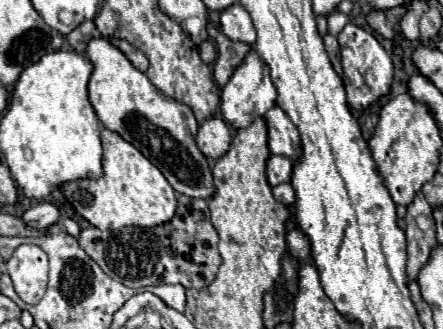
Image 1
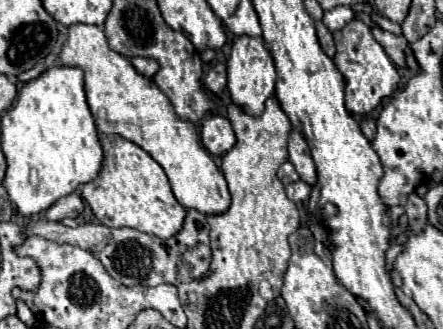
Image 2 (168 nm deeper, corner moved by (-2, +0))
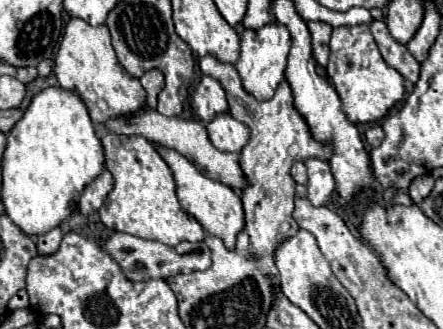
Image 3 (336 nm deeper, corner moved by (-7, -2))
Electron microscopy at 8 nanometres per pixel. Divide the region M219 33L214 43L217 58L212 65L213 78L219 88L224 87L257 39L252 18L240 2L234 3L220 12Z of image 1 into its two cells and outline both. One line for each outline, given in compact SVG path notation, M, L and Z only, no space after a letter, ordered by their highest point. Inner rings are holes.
M240 2L234 3L220 12L219 31L230 41L248 43L253 46L257 39L252 18Z
M219 32L214 43L217 48L217 58L212 65L213 78L219 88L224 87L234 73L235 66L239 66L253 46L248 43L230 41L226 35Z

